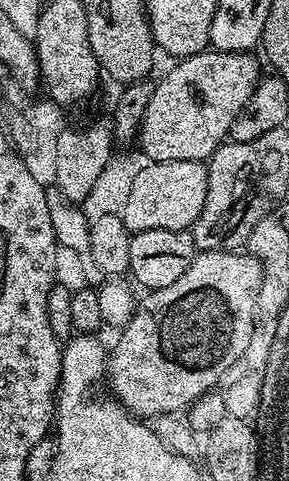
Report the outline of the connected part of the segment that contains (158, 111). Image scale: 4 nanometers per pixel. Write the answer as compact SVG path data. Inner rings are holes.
M204 51L174 62L163 78L155 81L153 99L145 107L137 138L148 162L206 162L228 140L237 115L249 103L249 95L261 80L259 65L251 53Z

